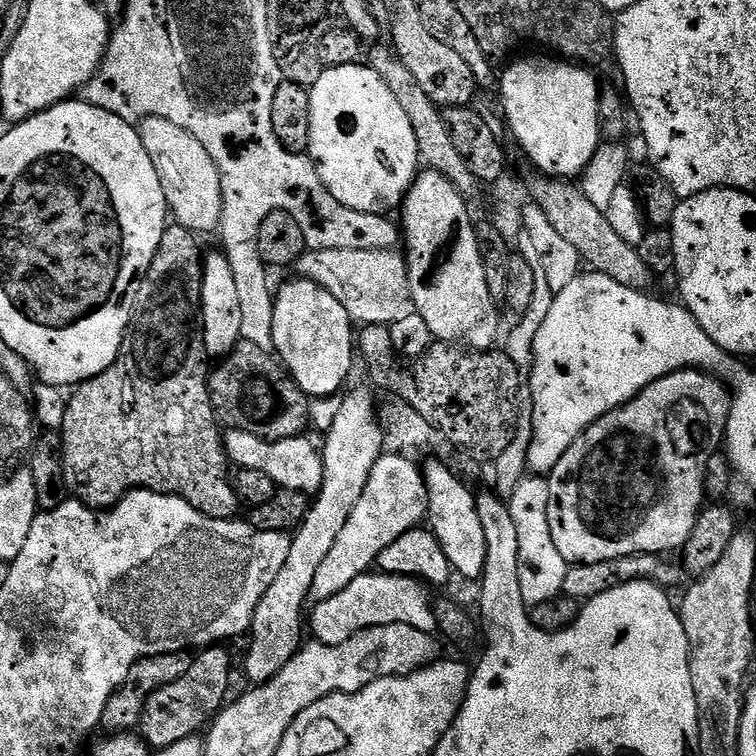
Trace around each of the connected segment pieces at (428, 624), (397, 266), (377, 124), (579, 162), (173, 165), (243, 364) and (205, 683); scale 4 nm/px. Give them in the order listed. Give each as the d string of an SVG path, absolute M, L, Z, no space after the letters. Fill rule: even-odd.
M379 570L369 571L363 576L354 578L346 590L338 590L334 598L326 598L315 605L316 609L310 612L310 628L317 641L321 644L338 646L342 642L349 640L354 634L358 634L367 628L374 626L390 626L391 624L405 624L414 626L423 632L435 633L436 626L436 609L434 607L433 597L428 597L429 589L421 581L414 580L410 576L390 576Z
M318 248L305 251L294 265L295 275L309 280L334 294L351 314L357 325L391 325L409 307L408 261L403 251L386 250L334 250Z
M357 62L350 66L325 68L324 73L318 78L318 82L312 85L308 97L310 98L310 146L307 155L312 163L316 165L326 190L330 190L330 194L334 194L334 198L338 198L338 202L342 202L342 206L346 206L350 210L369 212L379 216L392 214L395 208L397 211L403 205L408 191L412 189L412 184L416 181L422 161L418 150L418 142L414 142L414 130L410 126L410 118L406 118L406 114L402 111L402 105L398 103L398 98L394 98L394 94L390 94L390 86L386 86L386 82L382 82L380 75L367 63Z
M548 54L540 55L544 56L528 56L525 60L516 60L501 76L499 73L498 88L500 84L504 120L517 146L528 155L537 173L553 178L576 178L583 173L584 167L590 158L594 158L602 143L598 114L602 84L588 73L591 71L587 67Z
M148 116L139 121L138 131L142 146L146 146L146 154L150 154L150 162L154 162L154 170L158 170L158 182L162 182L162 194L166 194L168 211L175 223L194 234L215 233L220 227L224 199L220 171L214 166L210 154L206 154L206 146L202 146L194 134L182 130L182 126L174 126L174 122L166 118Z
M241 342L230 355L223 357L221 364L224 365L217 372L215 369L209 375L208 389L216 419L225 429L254 434L259 440L285 440L305 431L303 428L308 424L309 397L304 395L304 391L269 353L260 352L253 344Z
M224 646L203 649L193 659L190 671L184 677L150 694L138 729L149 749L174 746L174 742L182 742L182 738L203 733L215 720L217 712L229 699L228 687L232 684L232 656L226 649Z

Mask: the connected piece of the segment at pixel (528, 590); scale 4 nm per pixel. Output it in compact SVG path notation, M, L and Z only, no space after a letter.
M535 474L526 475L506 503L510 515L514 517L514 526L518 530L518 586L522 590L522 598L526 602L536 602L541 598L561 595L570 565L566 558L562 558L558 546L554 546L554 537L550 534L550 514L548 513L550 486L547 479Z

